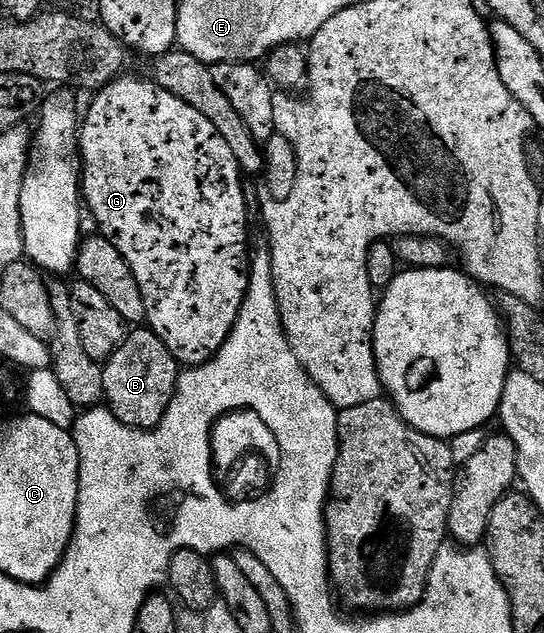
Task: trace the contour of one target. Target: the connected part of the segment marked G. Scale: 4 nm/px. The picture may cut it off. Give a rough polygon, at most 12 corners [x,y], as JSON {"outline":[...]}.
{"outline":[[121,75],[80,125],[82,200],[177,365],[248,289],[234,150]]}

